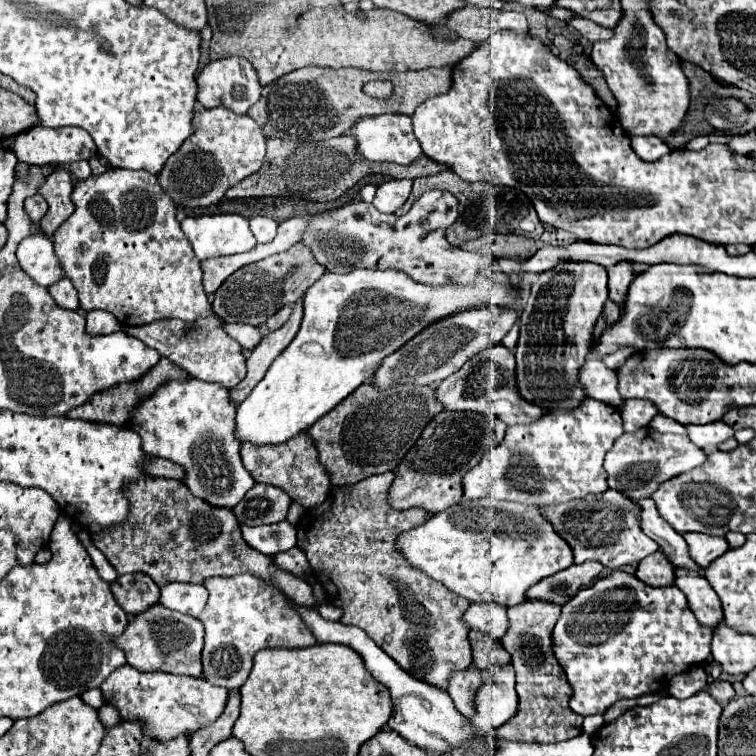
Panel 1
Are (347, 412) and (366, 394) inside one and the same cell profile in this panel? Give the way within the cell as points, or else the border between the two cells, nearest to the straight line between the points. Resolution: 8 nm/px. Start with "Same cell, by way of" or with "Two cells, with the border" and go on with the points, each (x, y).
Same cell, by way of (356, 404)

